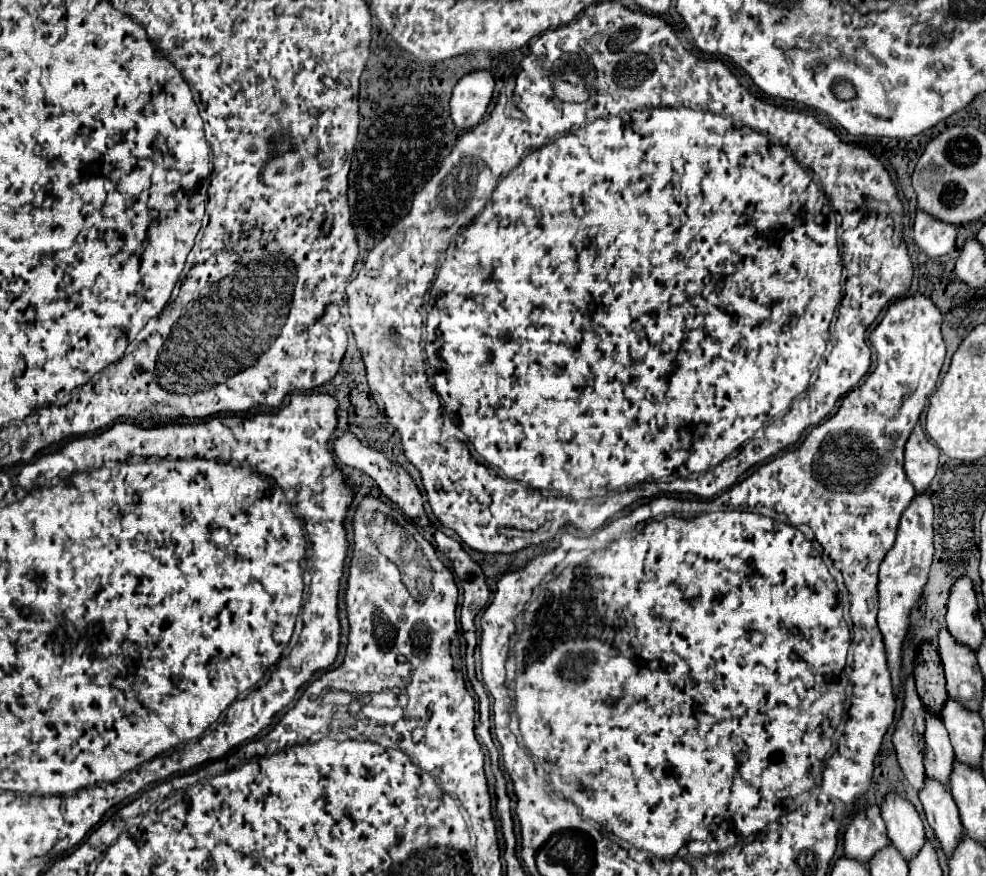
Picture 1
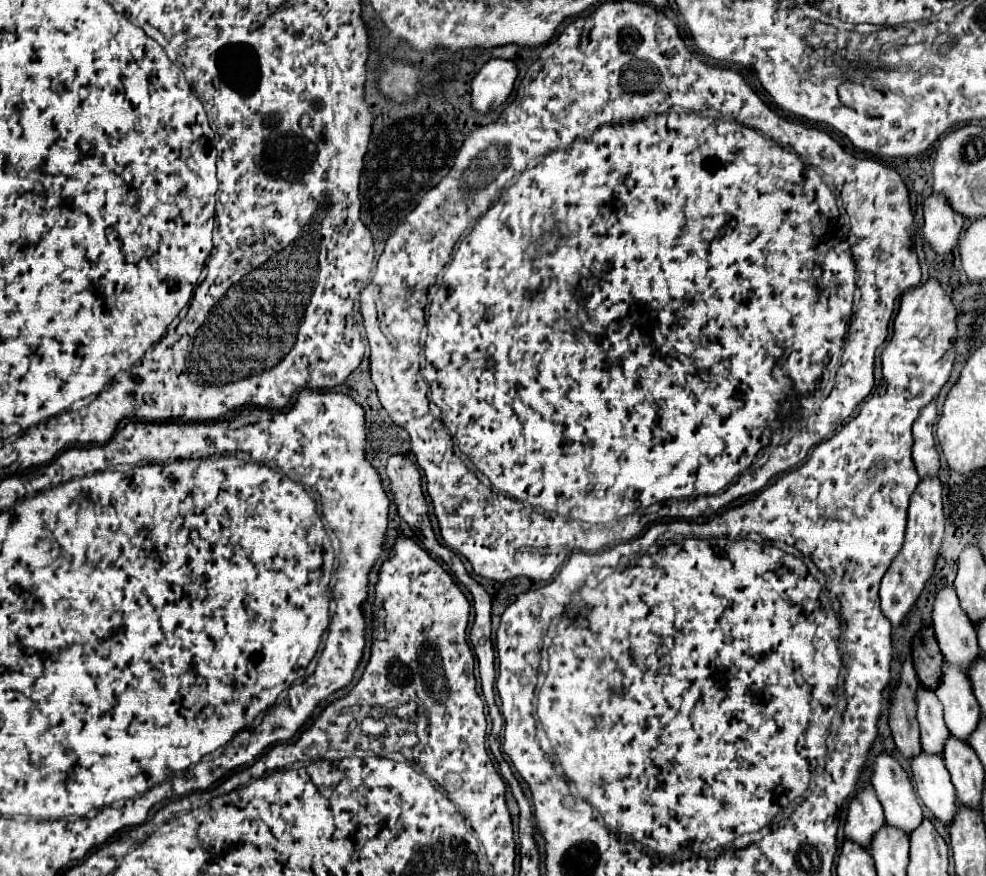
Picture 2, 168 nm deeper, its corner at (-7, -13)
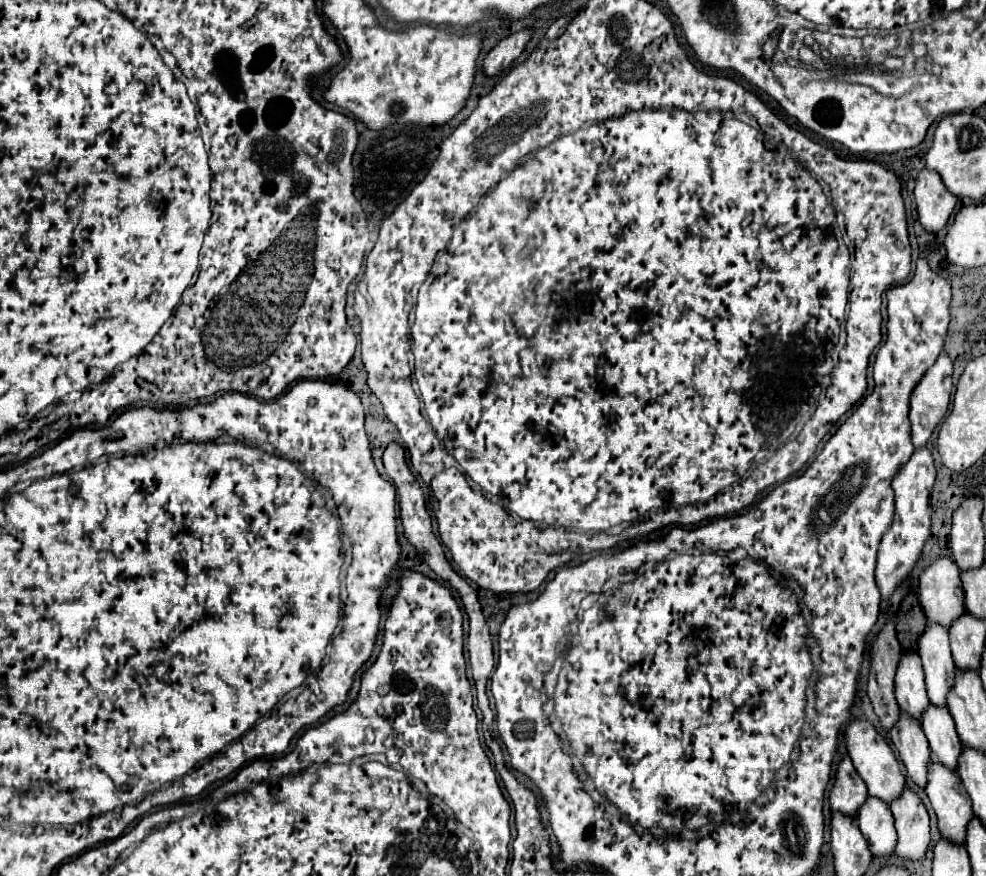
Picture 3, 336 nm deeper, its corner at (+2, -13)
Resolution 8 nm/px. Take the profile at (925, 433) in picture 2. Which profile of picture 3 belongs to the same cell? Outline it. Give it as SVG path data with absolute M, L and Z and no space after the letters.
M942 350L910 396L912 444L922 448L944 418L952 394L952 360Z

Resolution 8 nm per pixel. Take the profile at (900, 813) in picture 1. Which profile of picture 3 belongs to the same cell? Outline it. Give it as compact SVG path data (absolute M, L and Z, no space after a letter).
M858 718L858 720L852 720L848 726L846 726L846 732L844 732L844 740L846 740L846 750L854 762L854 768L858 770L858 774L862 776L862 780L866 782L866 788L868 788L868 794L876 796L876 798L882 798L886 804L892 802L892 798L898 798L900 796L900 790L904 788L906 784L906 778L904 774L900 772L900 764L898 764L898 758L894 754L894 750L888 746L888 742L876 732L874 724L870 720L864 720L864 718Z

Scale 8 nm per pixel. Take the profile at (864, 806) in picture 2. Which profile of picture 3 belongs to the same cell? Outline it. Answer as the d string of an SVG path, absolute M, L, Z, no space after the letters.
M844 756L838 762L836 782L834 782L830 796L828 796L832 810L838 810L838 812L848 814L848 816L856 816L856 812L864 804L866 796L868 796L868 792L866 792L864 780L854 770L850 758Z

